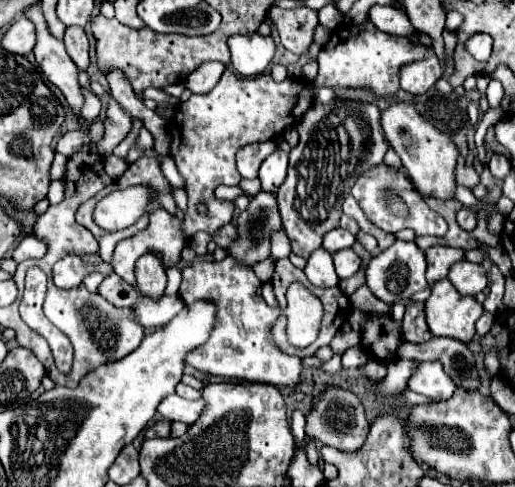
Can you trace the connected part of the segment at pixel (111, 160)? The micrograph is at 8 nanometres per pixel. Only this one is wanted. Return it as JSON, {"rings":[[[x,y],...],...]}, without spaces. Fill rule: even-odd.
{"rings":[[[107,157],[105,161],[105,173],[111,175],[111,179],[119,179],[119,175],[123,175],[123,171],[127,169],[127,163],[119,157]]]}

